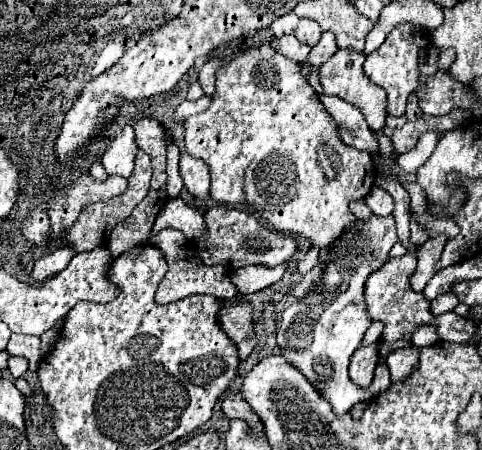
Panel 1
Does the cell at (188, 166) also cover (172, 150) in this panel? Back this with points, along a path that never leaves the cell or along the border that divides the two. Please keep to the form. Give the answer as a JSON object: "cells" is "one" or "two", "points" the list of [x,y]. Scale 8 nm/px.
{"cells":"two","points":[[180,153],[179,172],[181,173],[181,178],[184,182],[184,189]]}

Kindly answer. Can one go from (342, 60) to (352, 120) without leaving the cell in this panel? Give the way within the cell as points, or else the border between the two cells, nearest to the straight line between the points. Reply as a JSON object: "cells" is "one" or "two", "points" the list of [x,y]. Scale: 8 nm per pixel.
{"cells":"two","points":[[320,67],[320,83],[322,84],[323,92],[329,96],[339,97],[341,100],[356,106],[363,113],[369,128],[374,131]]}

